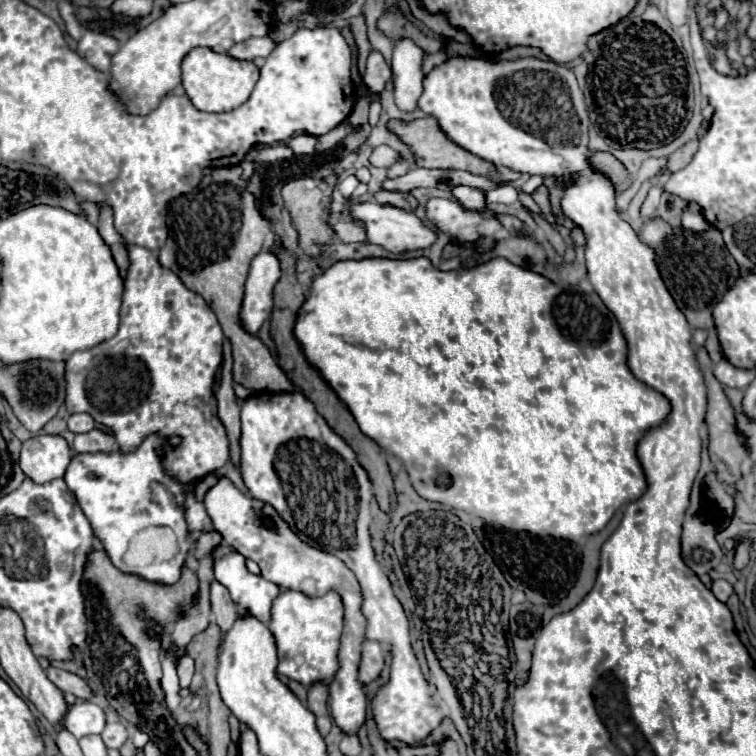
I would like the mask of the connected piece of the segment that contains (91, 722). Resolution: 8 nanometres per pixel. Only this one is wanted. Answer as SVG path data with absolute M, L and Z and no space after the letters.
M88 700L82 704L74 704L64 716L64 728L76 738L88 734L100 734L104 730L104 724L106 724L104 710Z

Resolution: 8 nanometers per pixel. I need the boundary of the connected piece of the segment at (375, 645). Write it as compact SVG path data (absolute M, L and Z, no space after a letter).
M366 640L362 646L362 662L360 662L360 672L358 678L362 684L374 682L384 668L384 650L380 642Z

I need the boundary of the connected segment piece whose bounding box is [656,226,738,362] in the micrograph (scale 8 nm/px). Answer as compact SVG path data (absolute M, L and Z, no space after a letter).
M710 226L704 232L676 228L674 234L666 236L664 244L656 248L656 264L658 264L660 276L666 278L668 292L674 296L676 306L688 318L690 326L708 330L708 340L704 346L712 356L716 356L716 362L720 362L722 354L720 354L720 344L714 330L714 322L712 322L712 304L714 300L716 302L720 300L720 294L724 294L728 286L732 286L734 270L738 270L736 260L726 250L720 230L716 230L714 226Z

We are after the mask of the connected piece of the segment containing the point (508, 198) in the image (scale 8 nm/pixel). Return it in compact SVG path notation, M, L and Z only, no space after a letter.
M504 184L500 186L498 190L490 190L486 194L486 204L492 204L492 202L502 202L502 204L512 204L518 200L518 190L510 184Z

